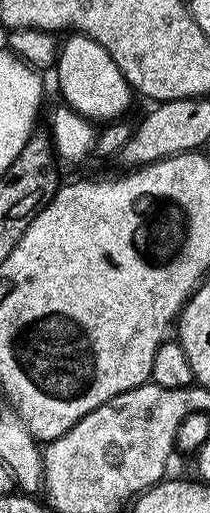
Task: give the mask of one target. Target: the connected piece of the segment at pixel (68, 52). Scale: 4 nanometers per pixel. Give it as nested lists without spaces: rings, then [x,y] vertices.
[[[71,35],[66,42],[62,42],[59,50],[59,89],[63,92],[66,108],[82,117],[86,117],[92,123],[115,123],[131,109],[131,97],[133,90],[125,75],[113,63],[109,51],[101,47],[93,38],[86,35]]]

